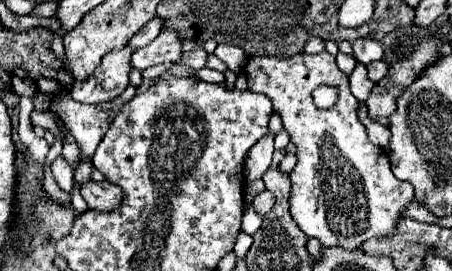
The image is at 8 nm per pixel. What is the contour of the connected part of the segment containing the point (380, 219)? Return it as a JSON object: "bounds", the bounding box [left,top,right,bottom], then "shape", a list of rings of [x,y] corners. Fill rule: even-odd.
{"bounds":[245,51,413,249],"shape":[[[327,51],[317,55],[299,53],[291,59],[275,57],[249,57],[245,65],[247,89],[257,93],[267,93],[273,97],[273,109],[283,121],[283,129],[289,133],[291,143],[297,149],[297,165],[291,173],[291,217],[307,237],[317,237],[323,247],[339,245],[343,249],[355,249],[369,237],[379,237],[393,233],[397,219],[407,203],[413,201],[413,187],[407,181],[399,181],[389,165],[387,153],[381,147],[375,147],[365,131],[365,125],[357,117],[359,101],[349,91],[347,75],[337,67],[335,57]],[[317,85],[335,85],[339,87],[339,101],[331,109],[317,109],[311,91]]]}

